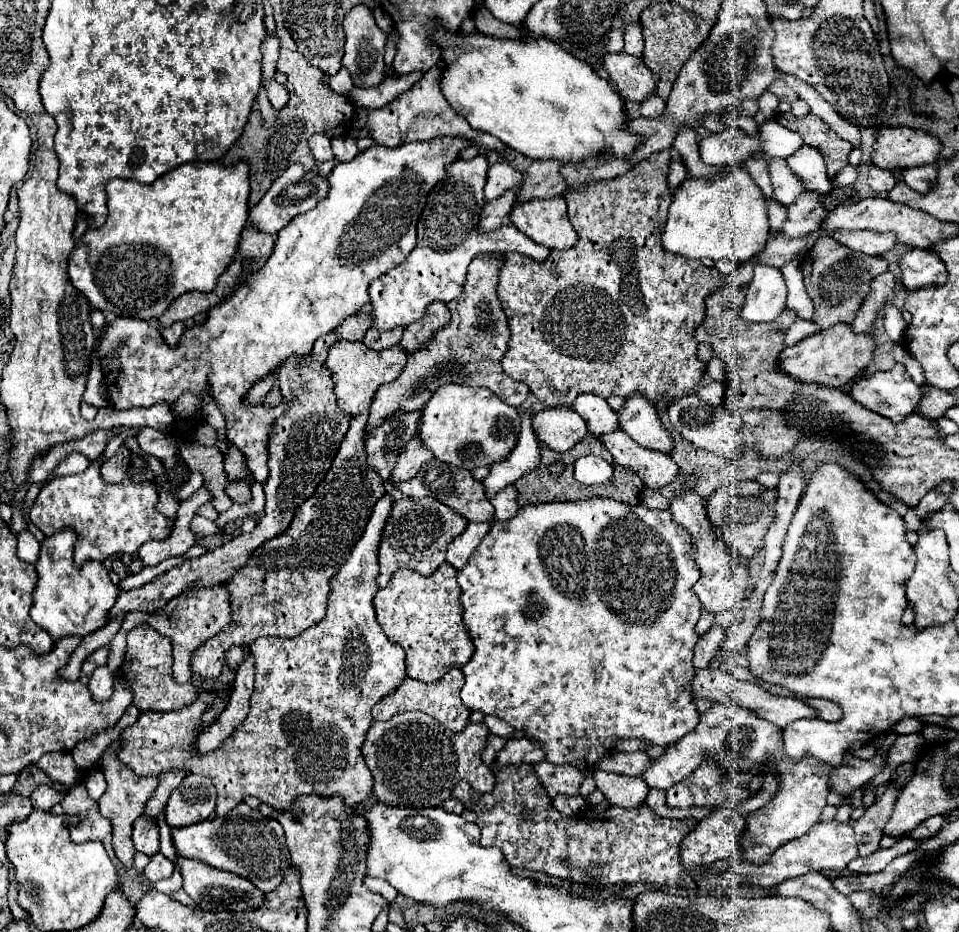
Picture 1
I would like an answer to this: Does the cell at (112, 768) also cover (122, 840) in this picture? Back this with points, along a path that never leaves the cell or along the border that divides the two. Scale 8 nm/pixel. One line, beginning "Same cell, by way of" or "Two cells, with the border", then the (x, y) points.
Same cell, by way of (124, 812)

